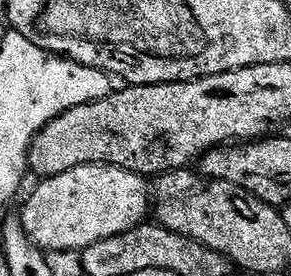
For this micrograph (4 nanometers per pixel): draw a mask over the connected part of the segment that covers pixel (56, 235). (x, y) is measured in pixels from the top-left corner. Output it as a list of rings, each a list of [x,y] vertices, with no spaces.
[[[80,165],[63,175],[44,178],[41,185],[25,201],[19,216],[27,235],[46,254],[73,253],[99,243],[99,239],[111,239],[111,235],[123,235],[137,225],[146,224],[151,213],[151,185],[140,173],[121,169],[117,165]]]

